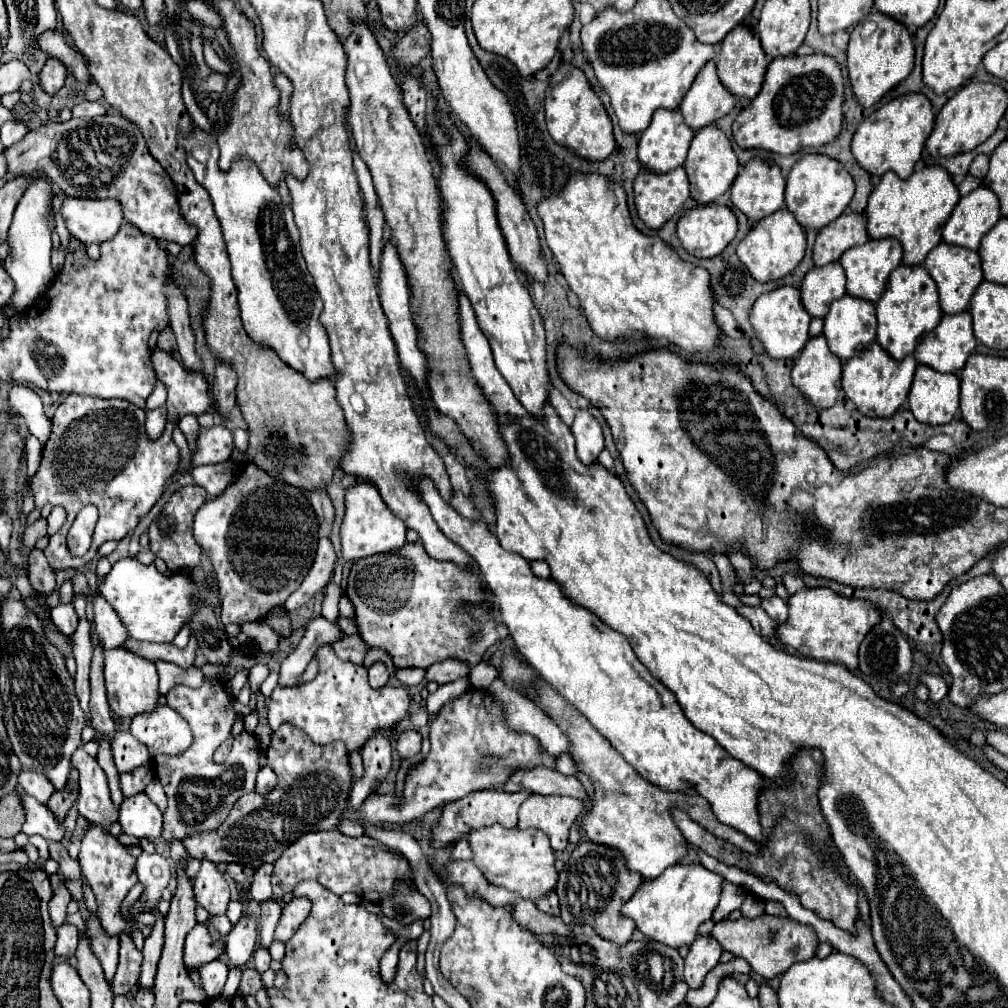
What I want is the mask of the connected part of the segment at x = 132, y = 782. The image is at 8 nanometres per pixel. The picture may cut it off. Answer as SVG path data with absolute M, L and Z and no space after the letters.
M144 764L126 774L120 774L120 790L124 796L134 796L136 792L144 792L150 780L152 780L152 768Z

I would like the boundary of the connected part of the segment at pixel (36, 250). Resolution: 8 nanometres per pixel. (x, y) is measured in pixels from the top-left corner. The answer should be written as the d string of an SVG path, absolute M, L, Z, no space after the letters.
M36 178L32 180L28 192L20 200L10 232L8 232L8 244L10 244L10 254L4 260L4 268L10 274L10 278L16 284L16 296L12 296L10 306L16 308L16 312L26 310L30 304L34 304L46 290L48 284L54 280L54 270L50 266L50 250L52 250L52 240L50 240L50 230L56 224L54 212L50 210L52 206L52 186Z

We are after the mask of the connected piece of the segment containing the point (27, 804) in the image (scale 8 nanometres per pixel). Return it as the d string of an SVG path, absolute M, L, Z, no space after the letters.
M18 790L24 796L24 810L28 812L26 816L26 836L40 834L46 840L60 842L66 834L64 824L52 814L52 810L46 804L40 804L32 796L26 796L22 790Z

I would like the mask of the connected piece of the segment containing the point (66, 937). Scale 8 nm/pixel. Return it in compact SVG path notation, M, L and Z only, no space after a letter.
M62 924L58 928L58 942L56 942L54 954L62 956L62 958L72 958L74 952L76 952L76 946L78 946L78 930L76 930L76 926Z

